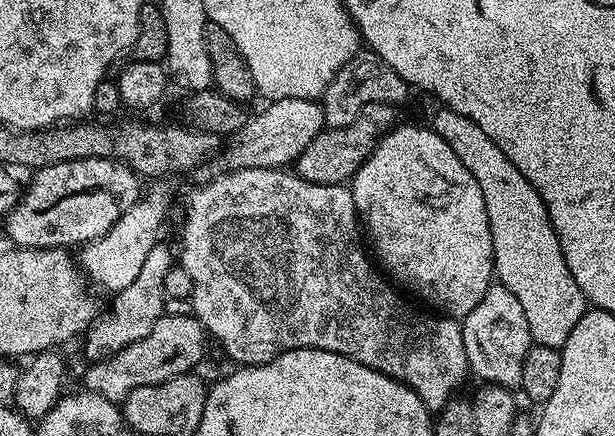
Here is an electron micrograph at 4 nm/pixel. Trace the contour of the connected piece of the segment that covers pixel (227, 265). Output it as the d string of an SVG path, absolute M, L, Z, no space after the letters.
M238 168L226 171L224 174L226 176L217 176L210 184L195 189L185 204L185 221L181 224L179 266L183 270L187 270L187 274L191 274L193 315L203 325L206 333L212 339L214 336L221 343L222 350L234 360L234 365L266 364L277 356L282 356L285 352L300 348L318 348L328 352L338 352L379 374L387 374L391 378L402 380L408 388L415 390L415 394L419 394L421 401L429 407L430 413L441 412L449 400L461 392L460 388L464 386L465 379L470 379L471 376L467 362L467 350L463 350L463 334L460 323L452 316L444 314L428 316L427 313L420 312L417 308L405 312L404 298L406 299L406 297L382 275L363 243L363 232L359 227L359 217L352 191L344 184L307 182L292 171L280 168Z

